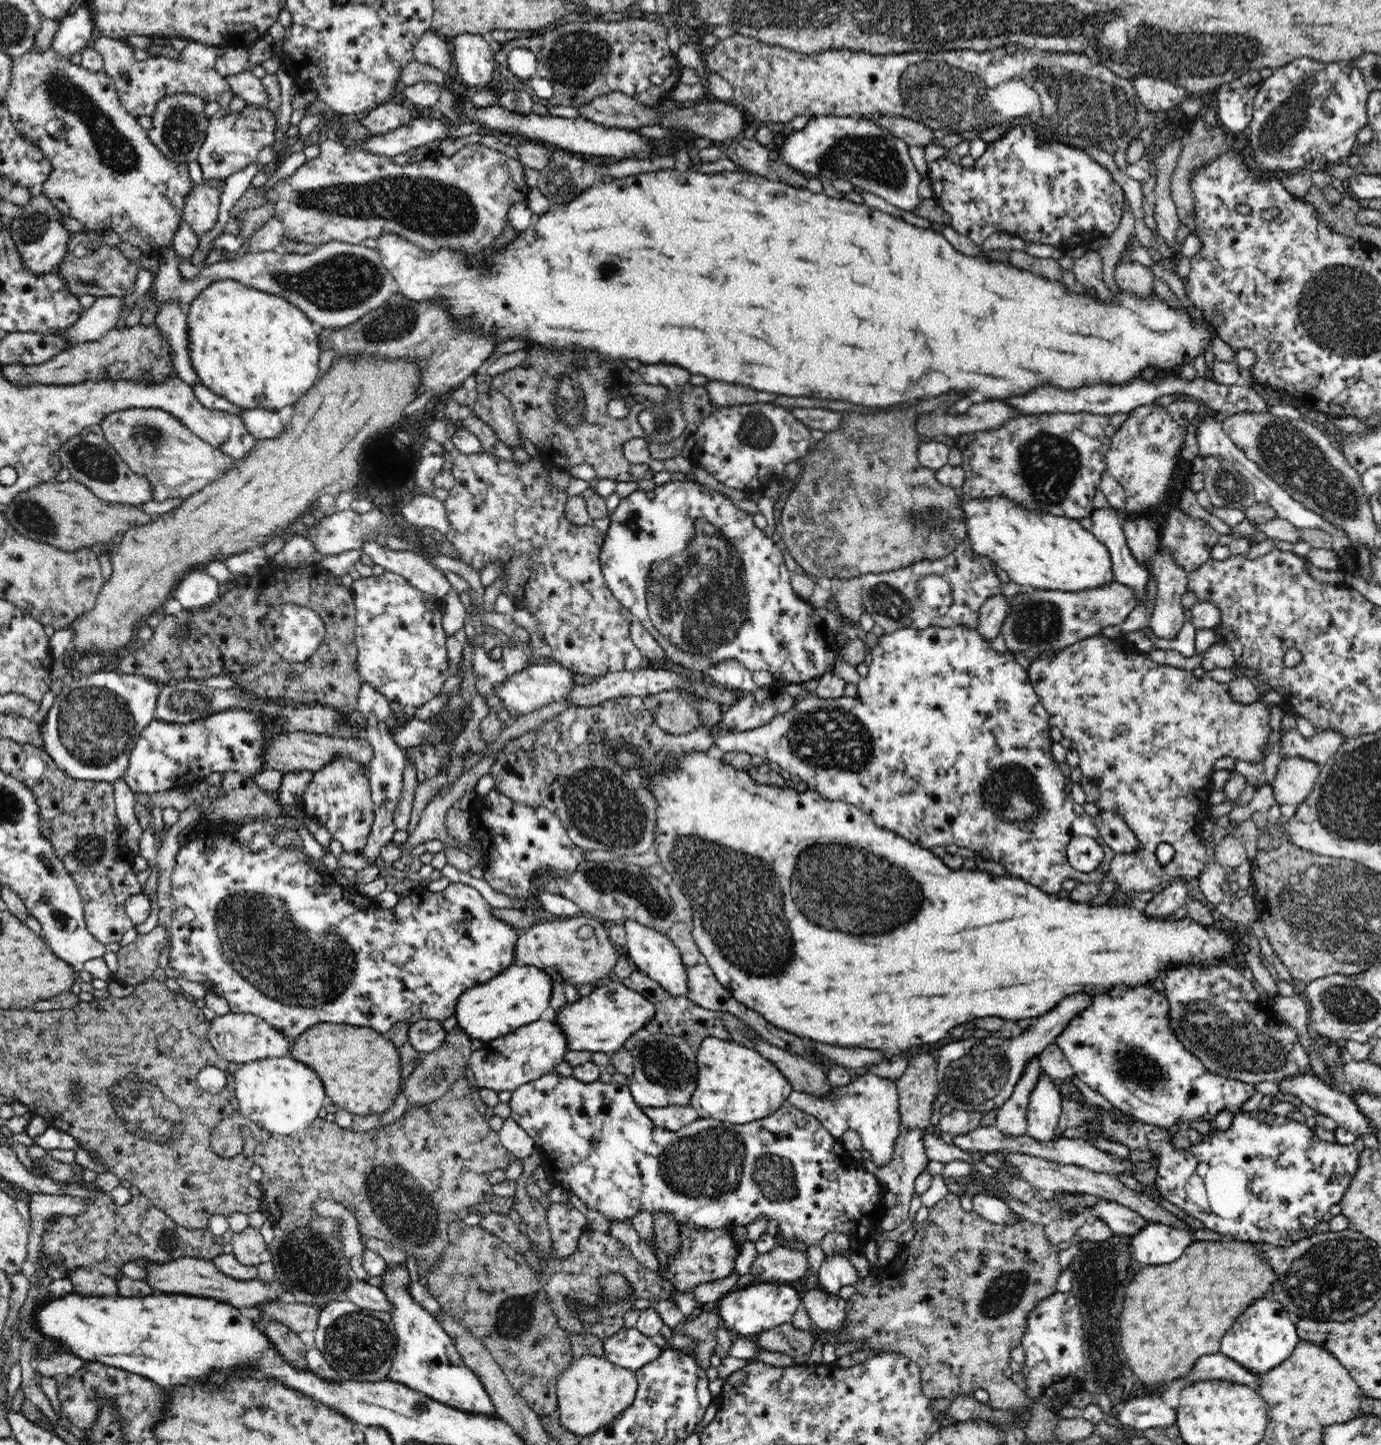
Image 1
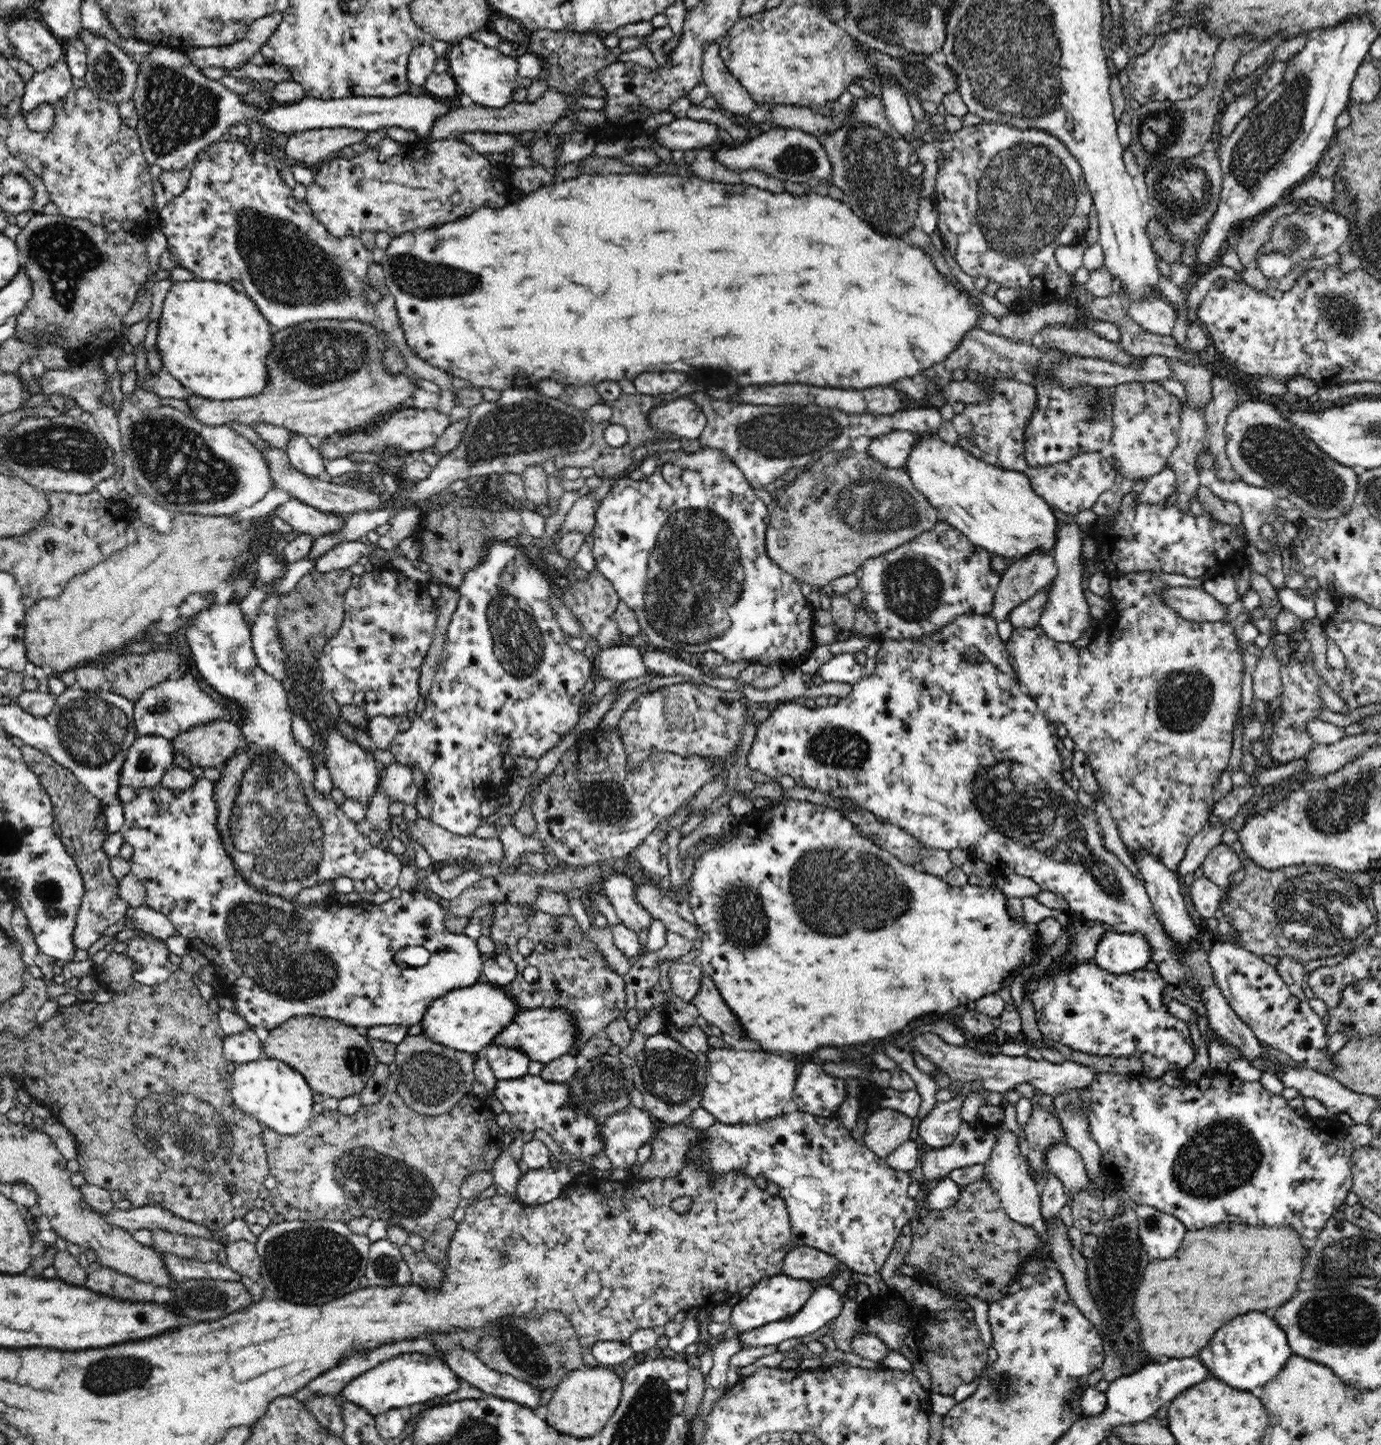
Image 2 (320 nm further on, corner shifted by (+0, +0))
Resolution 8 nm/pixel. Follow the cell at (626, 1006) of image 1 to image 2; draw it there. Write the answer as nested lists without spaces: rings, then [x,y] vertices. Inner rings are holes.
[[[542,1007],[522,1010],[515,1014],[513,1021],[497,1034],[493,1044],[521,1050],[532,1062],[552,1062],[562,1055],[572,1054],[574,1050],[577,1030],[573,1023],[573,1016],[574,1014],[567,1010]]]

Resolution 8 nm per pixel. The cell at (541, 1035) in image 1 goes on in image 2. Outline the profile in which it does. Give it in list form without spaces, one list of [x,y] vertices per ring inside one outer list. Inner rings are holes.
[[[492,1044],[483,1053],[497,1080],[515,1080],[528,1074],[531,1060],[521,1050]]]

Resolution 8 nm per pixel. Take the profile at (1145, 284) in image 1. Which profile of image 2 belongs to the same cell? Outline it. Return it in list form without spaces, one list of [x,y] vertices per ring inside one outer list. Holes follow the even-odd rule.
[[[1158,291],[1146,300],[1132,300],[1128,303],[1128,315],[1148,331],[1172,337],[1175,309],[1177,306],[1166,301]]]

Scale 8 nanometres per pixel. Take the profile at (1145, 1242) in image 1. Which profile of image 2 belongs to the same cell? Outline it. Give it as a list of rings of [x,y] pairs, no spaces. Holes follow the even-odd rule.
[[[1131,1202],[1137,1215],[1138,1239],[1142,1241],[1151,1260],[1172,1258],[1180,1248],[1187,1228],[1170,1214],[1162,1213],[1150,1206],[1140,1206]]]

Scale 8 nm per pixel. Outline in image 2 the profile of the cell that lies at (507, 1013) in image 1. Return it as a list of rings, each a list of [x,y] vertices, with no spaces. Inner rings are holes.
[[[486,980],[450,991],[434,1000],[420,1022],[421,1033],[448,1048],[471,1055],[481,1054],[520,1011],[522,1008],[509,994],[504,994],[497,984]]]

